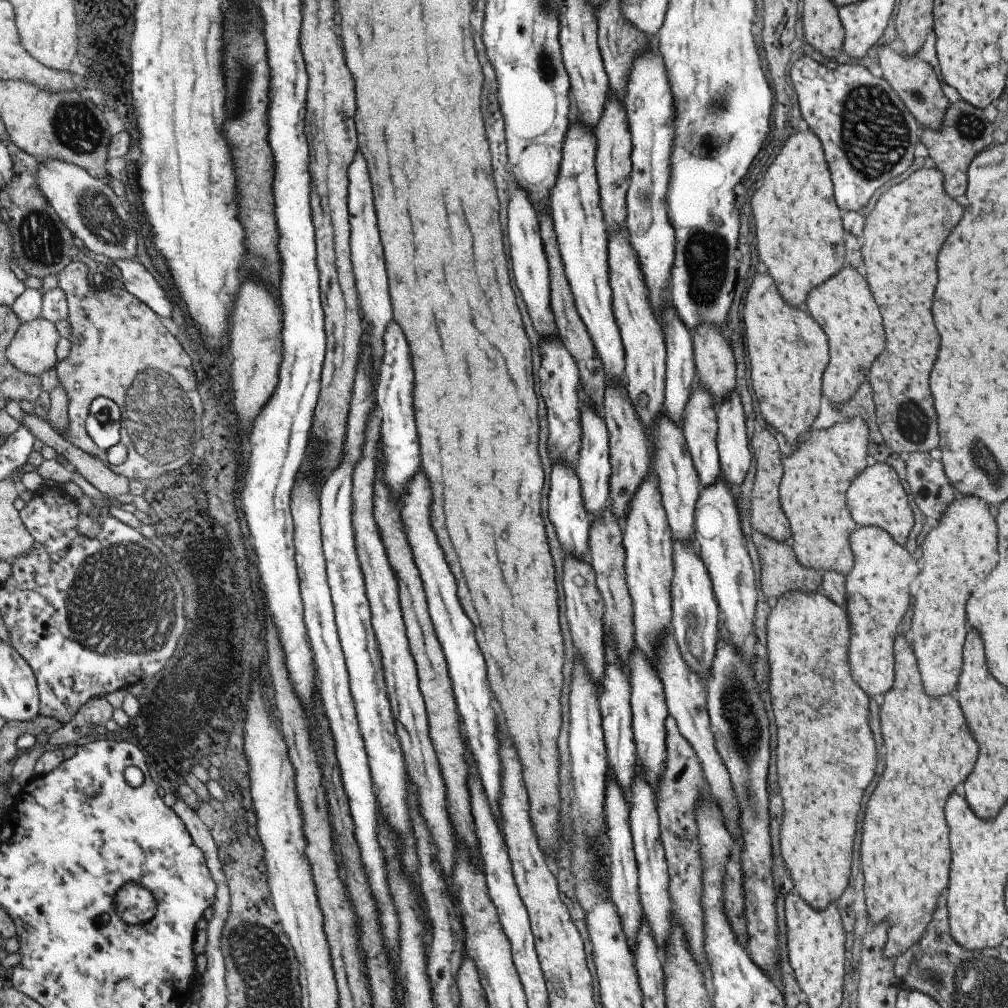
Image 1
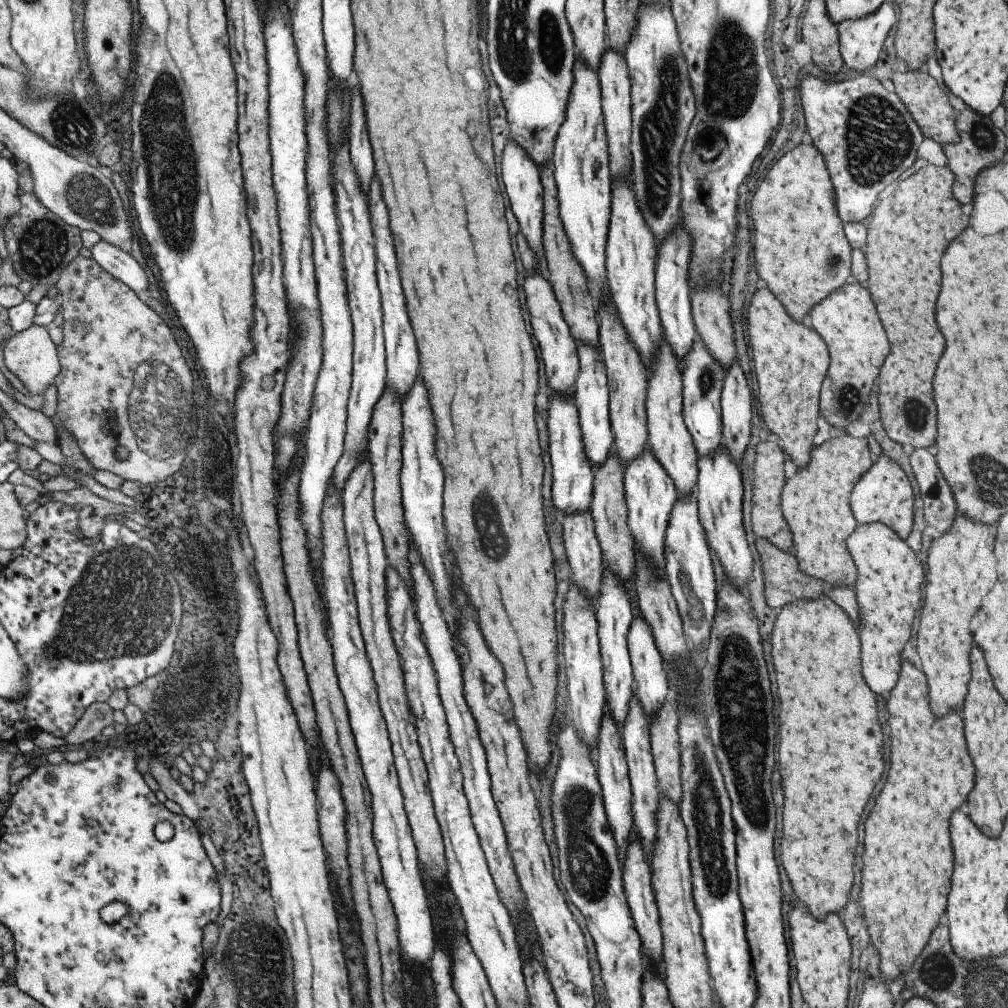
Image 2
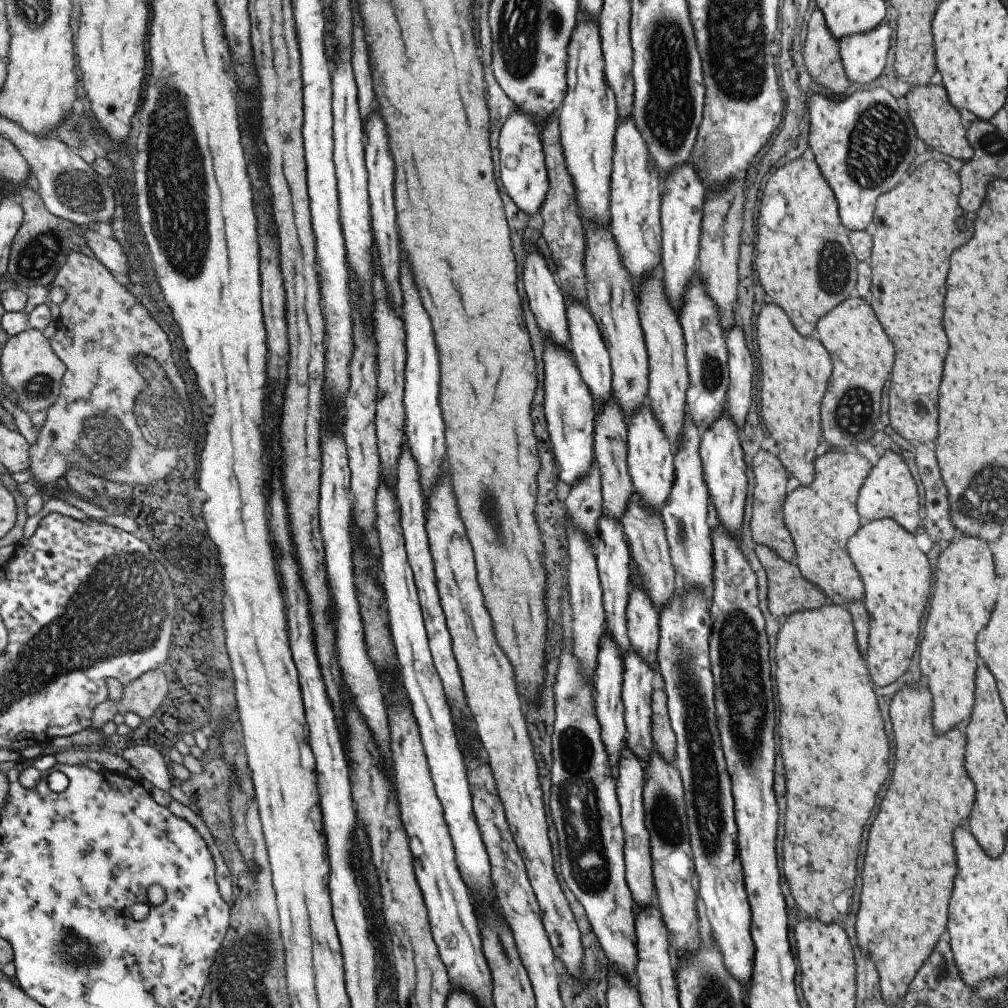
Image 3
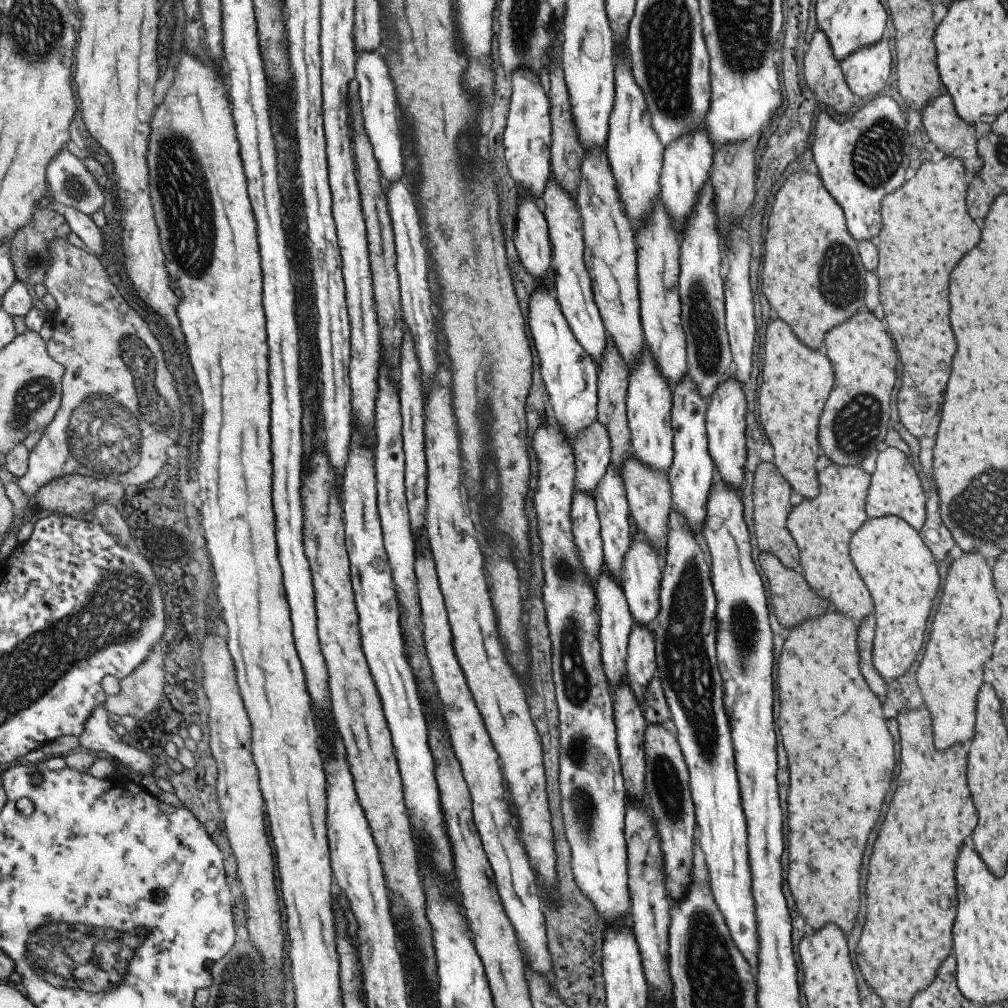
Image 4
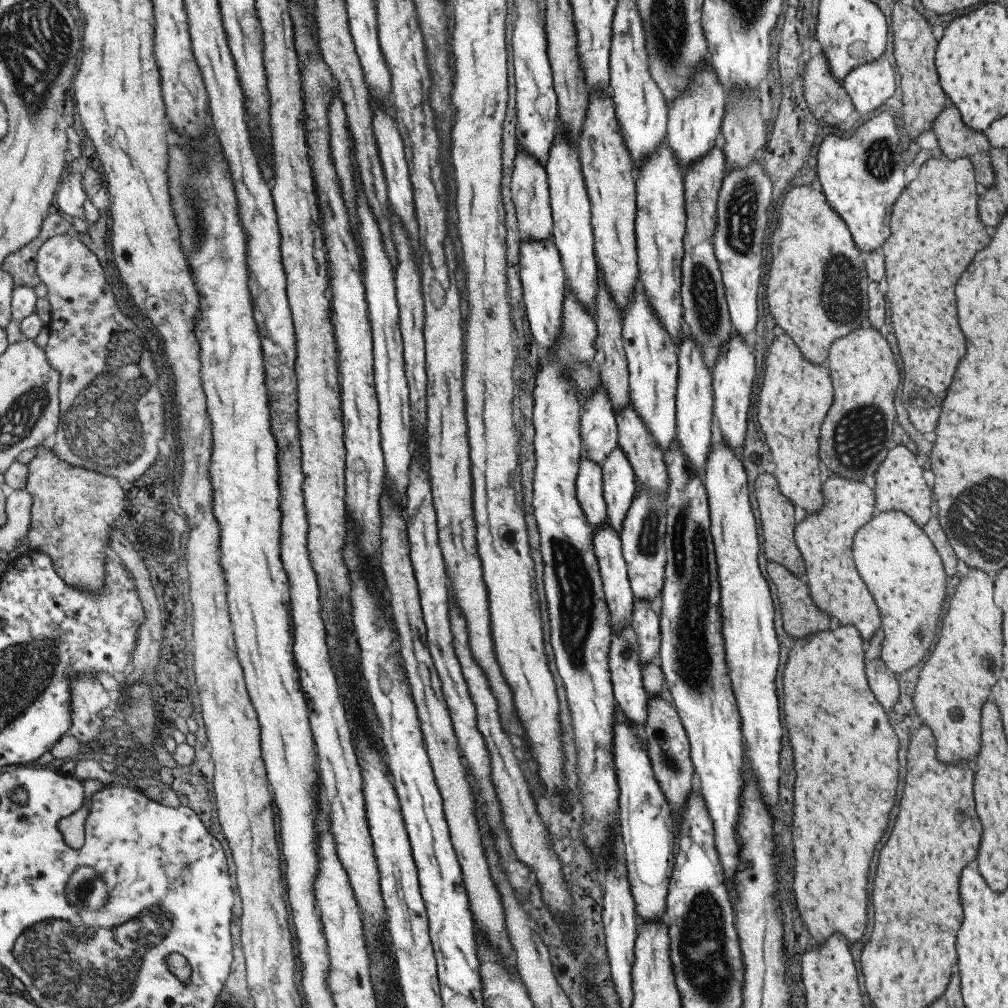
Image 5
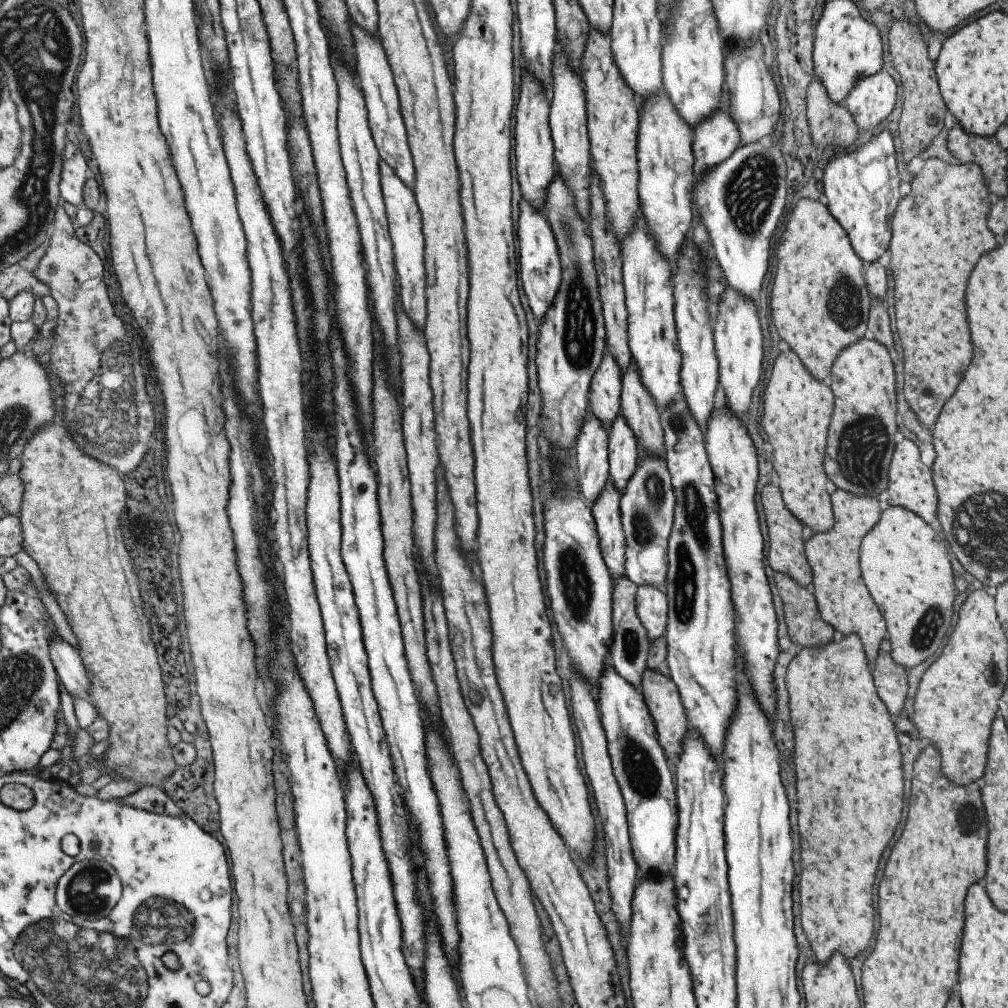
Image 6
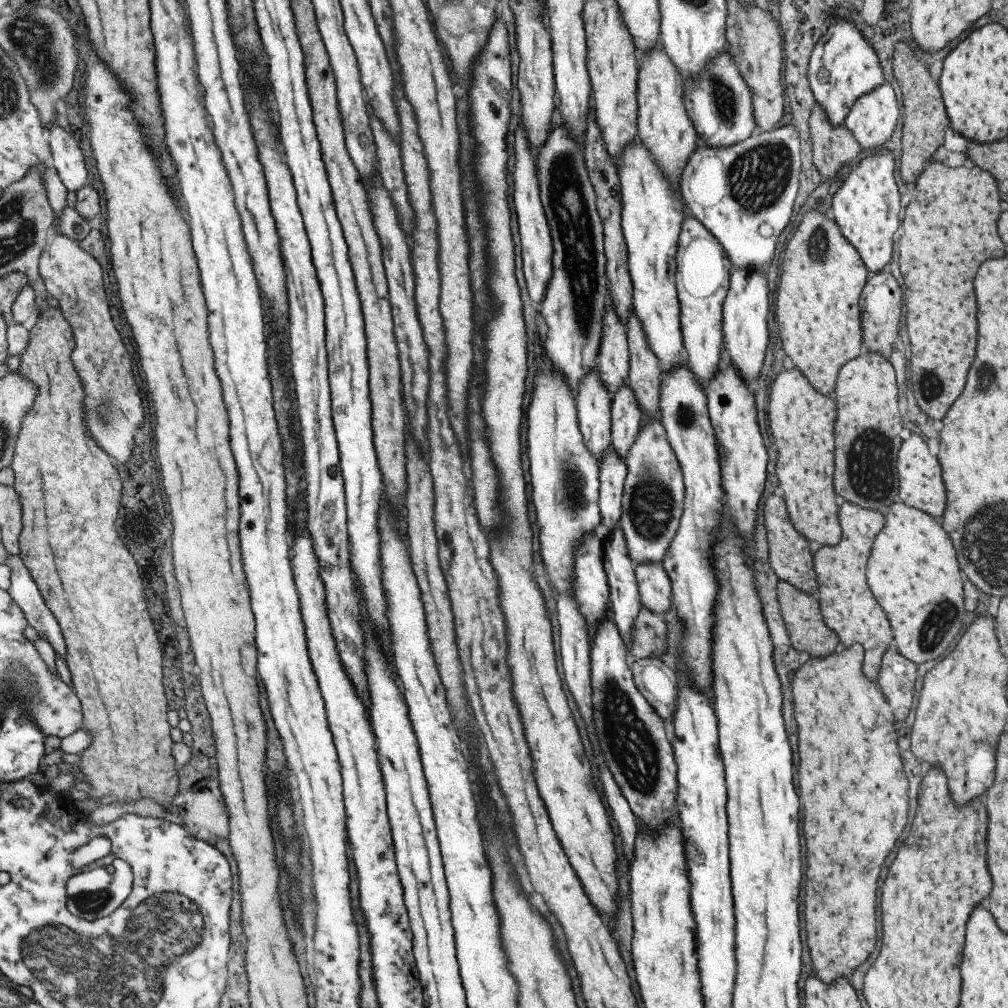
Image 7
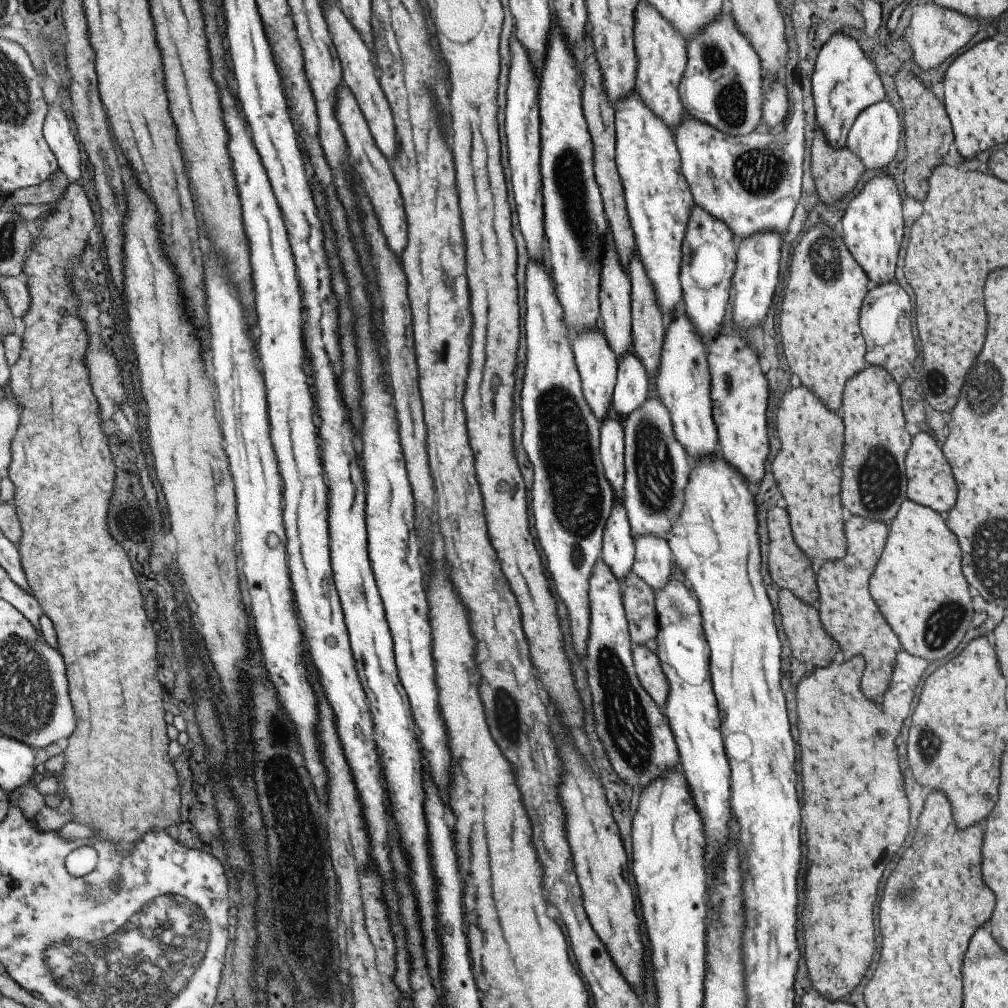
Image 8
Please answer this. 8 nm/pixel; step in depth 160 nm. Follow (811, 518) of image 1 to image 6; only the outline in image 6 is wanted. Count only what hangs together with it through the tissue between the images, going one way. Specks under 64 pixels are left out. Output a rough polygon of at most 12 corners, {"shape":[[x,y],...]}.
{"shape":[[830,495],[833,526],[804,542],[820,617],[870,665],[886,624],[863,584],[875,497]]}

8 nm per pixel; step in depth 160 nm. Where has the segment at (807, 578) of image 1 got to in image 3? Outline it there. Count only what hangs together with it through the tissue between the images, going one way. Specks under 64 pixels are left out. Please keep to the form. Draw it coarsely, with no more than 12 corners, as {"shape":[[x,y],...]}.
{"shape":[[754,548],[766,572],[766,605],[787,616],[829,604],[795,562]]}

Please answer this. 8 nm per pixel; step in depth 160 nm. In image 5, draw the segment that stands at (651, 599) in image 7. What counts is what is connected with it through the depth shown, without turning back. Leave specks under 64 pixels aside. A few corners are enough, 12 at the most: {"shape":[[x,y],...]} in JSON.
{"shape":[[635,599],[628,624],[637,637],[640,664],[660,645],[659,617],[647,599]]}

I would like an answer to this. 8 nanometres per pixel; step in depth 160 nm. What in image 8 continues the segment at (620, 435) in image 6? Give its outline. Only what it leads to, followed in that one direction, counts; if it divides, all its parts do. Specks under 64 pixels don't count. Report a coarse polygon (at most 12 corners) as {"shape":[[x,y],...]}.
{"shape":[[625,353],[616,368],[611,408],[620,419],[647,396],[642,362]]}

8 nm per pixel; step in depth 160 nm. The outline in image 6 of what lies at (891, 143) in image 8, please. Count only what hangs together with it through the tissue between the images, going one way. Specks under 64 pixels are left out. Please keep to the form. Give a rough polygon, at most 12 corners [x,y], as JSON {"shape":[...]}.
{"shape":[[887,72],[858,80],[844,107],[859,130],[885,124],[897,98]]}

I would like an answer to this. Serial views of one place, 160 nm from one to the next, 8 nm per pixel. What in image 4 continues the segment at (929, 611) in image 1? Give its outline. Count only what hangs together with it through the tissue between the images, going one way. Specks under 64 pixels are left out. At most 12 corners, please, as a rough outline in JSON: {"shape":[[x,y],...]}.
{"shape":[[979,554],[947,570],[915,671],[937,750],[973,738],[999,602]]}

